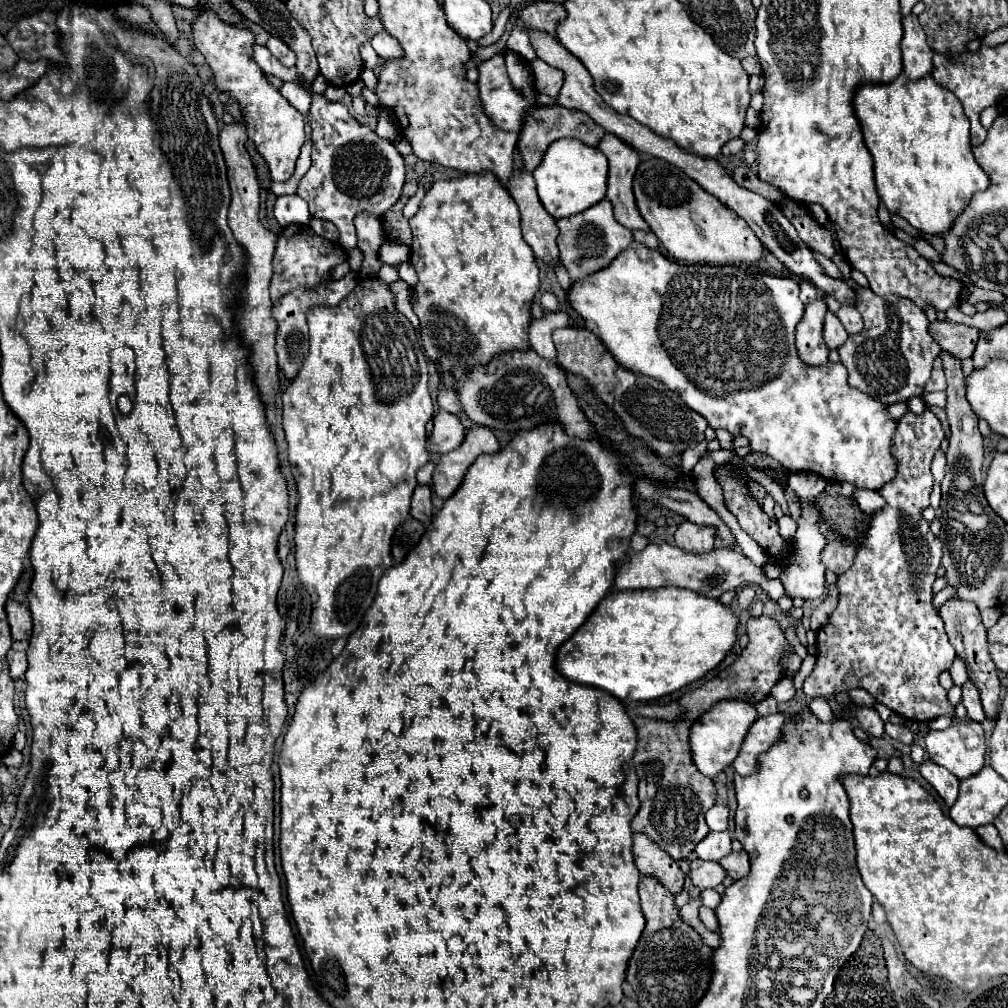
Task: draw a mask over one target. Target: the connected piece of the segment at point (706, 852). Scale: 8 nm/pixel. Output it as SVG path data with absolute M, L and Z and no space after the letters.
M710 832L698 846L696 846L696 856L700 860L712 860L718 862L724 856L732 852L732 840L728 832Z

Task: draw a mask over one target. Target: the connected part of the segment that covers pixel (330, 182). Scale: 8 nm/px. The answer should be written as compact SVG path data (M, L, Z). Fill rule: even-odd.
M254 46L254 60L264 74L278 76L282 82L294 82L310 92L312 104L308 116L312 140L312 166L300 178L296 194L308 202L312 218L328 220L340 230L340 244L344 248L356 248L354 216L360 212L368 212L372 216L382 218L388 208L392 208L392 204L396 204L396 200L400 198L406 176L402 156L398 154L392 142L382 142L374 130L370 130L366 124L360 124L344 104L330 102L324 94L312 92L312 88L300 80L296 66L282 66L268 52L266 46Z

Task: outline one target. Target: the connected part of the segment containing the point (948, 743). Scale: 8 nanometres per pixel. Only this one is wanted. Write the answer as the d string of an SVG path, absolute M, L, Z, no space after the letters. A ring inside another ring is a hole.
M956 722L946 730L930 730L926 734L926 750L930 760L948 768L956 778L974 776L984 766L986 738L978 722Z

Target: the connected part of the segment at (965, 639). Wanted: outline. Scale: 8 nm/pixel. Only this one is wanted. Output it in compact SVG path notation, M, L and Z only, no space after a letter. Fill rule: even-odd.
M948 600L940 608L940 616L944 620L944 628L948 634L950 644L956 650L956 656L960 656L968 668L968 676L972 684L980 692L980 700L984 706L984 712L988 718L994 718L998 712L998 694L1000 694L1000 680L998 680L998 670L992 664L992 658L988 654L988 642L986 642L986 630L980 618L980 610L972 602L960 602L960 600Z

